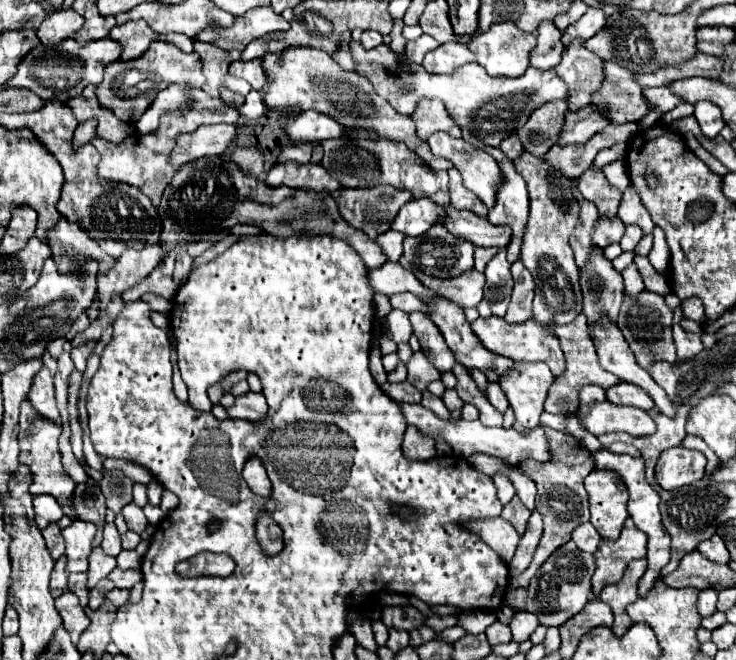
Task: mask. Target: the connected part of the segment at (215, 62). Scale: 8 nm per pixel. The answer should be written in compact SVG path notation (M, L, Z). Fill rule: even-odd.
M194 42L194 50L200 54L202 72L204 72L204 76L206 77L202 90L210 97L219 97L220 87L227 87L244 96L250 92L252 88L248 82L242 79L226 77L228 64L224 64L224 60L228 62L228 58L232 56L230 52L224 52L222 48L216 48L216 46L206 44L206 42Z

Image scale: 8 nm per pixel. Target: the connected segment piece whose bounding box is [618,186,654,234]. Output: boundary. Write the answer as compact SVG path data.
M628 186L624 190L618 216L622 218L624 224L638 224L644 234L648 234L654 228L654 222L652 222L648 210L644 208L644 204L640 200L640 194L632 186Z

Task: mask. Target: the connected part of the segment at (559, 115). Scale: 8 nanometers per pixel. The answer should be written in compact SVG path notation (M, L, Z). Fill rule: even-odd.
M552 100L536 108L528 122L518 130L524 150L534 156L544 156L556 144L556 134L564 124L566 110L568 106L564 100Z

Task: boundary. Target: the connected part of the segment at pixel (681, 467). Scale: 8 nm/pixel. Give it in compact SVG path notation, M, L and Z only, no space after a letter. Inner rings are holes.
M684 446L668 448L660 454L656 464L656 480L664 490L674 490L704 478L706 456L698 450L688 450Z

